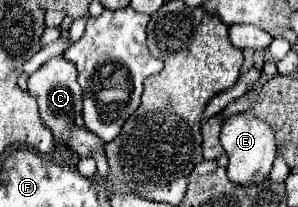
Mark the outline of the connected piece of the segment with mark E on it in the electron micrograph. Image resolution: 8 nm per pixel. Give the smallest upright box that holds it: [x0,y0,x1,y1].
[221,115,277,185]

